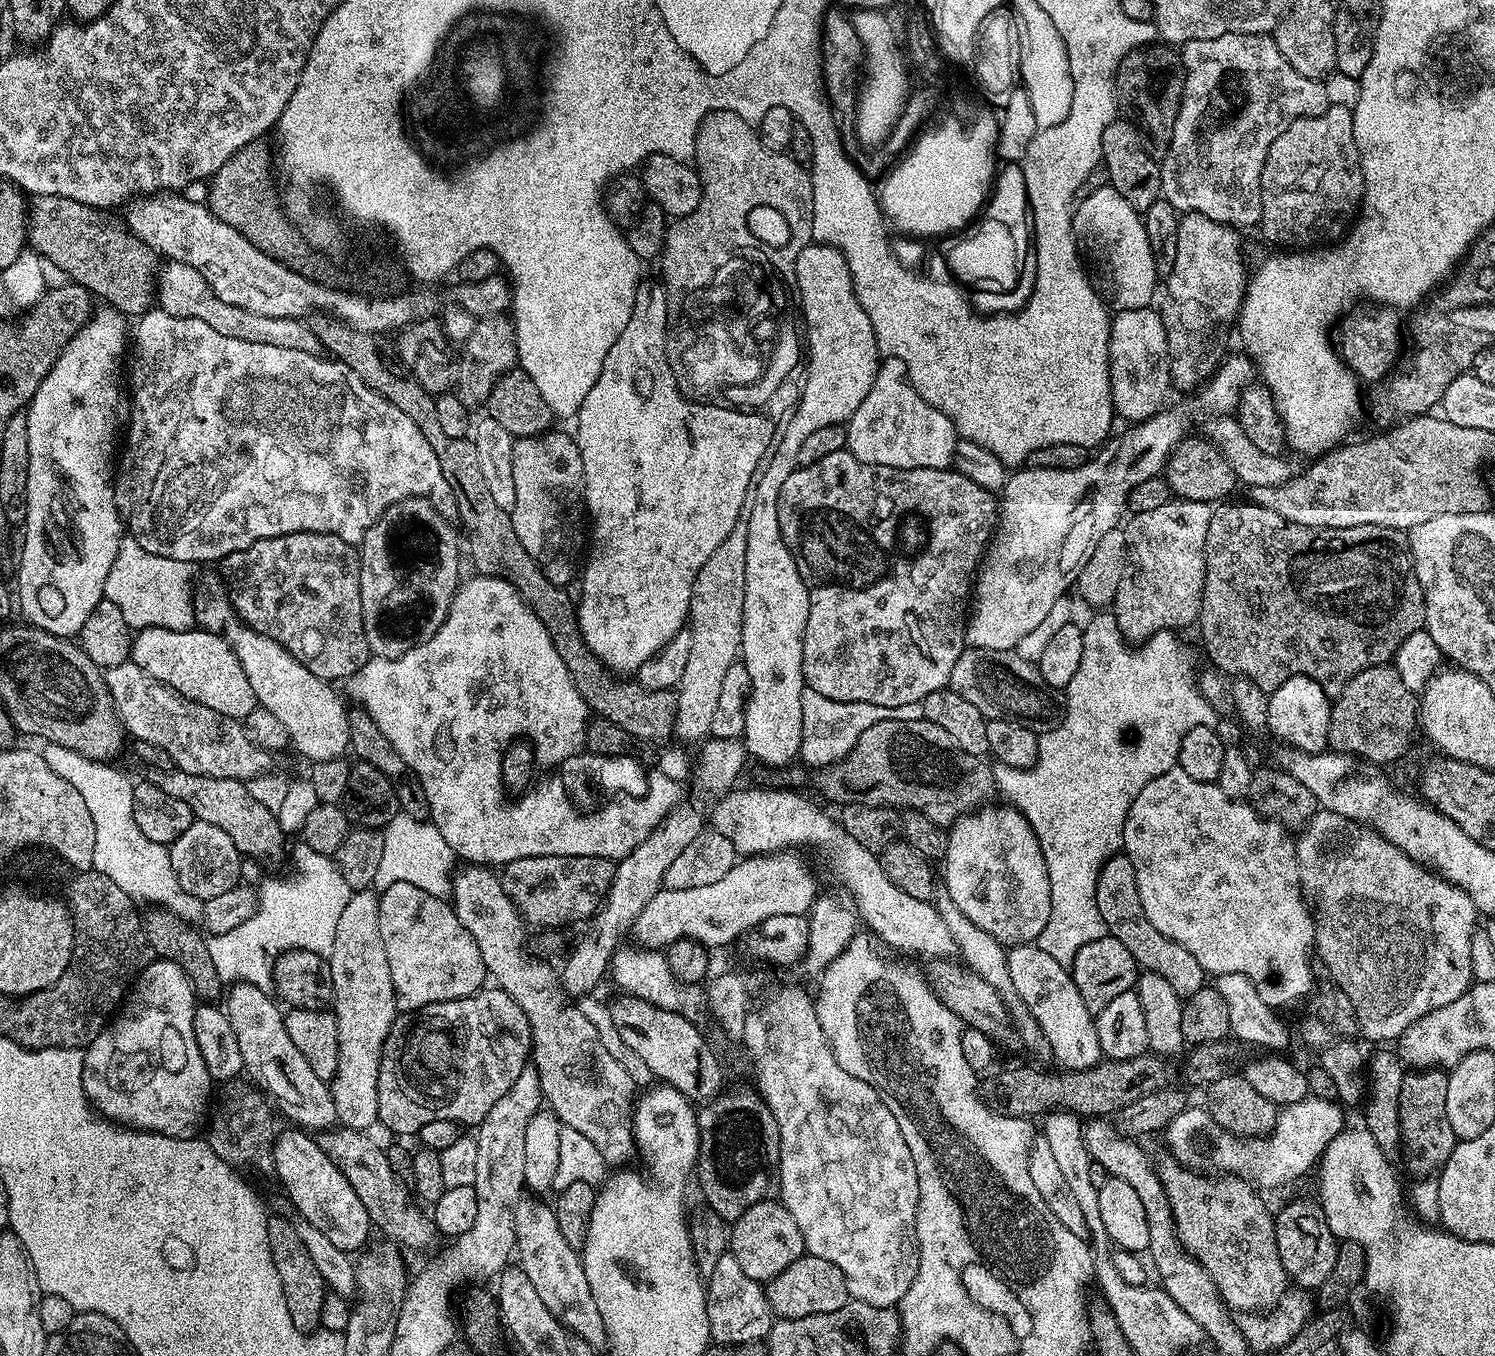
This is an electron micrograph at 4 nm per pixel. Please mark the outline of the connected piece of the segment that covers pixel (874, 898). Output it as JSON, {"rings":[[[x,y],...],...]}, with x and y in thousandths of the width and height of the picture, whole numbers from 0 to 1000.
{"rings":[[[513,580],[514,581],[496,581],[493,580],[492,583],[487,584],[486,586],[484,586],[481,588],[478,591],[479,597],[476,599],[476,603],[475,600],[475,608],[477,611],[480,614],[482,614],[483,615],[486,615],[486,618],[488,618],[488,621],[492,624],[493,629],[496,632],[500,633],[502,631],[512,631],[515,628],[523,628],[525,627],[535,627],[537,626],[537,622],[541,622],[543,625],[555,625],[555,628],[557,628],[558,631],[554,634],[554,640],[557,642],[557,646],[560,649],[561,651],[563,652],[563,654],[567,657],[567,663],[569,664],[571,670],[573,670],[573,676],[577,679],[577,684],[578,681],[581,688],[584,691],[592,693],[593,695],[595,696],[597,699],[601,699],[603,702],[611,702],[613,705],[621,705],[620,707],[621,709],[624,708],[631,708],[632,706],[636,706],[637,703],[639,702],[639,695],[638,695],[638,692],[635,692],[635,686],[633,686],[633,680],[630,680],[630,677],[627,674],[627,671],[626,670],[625,666],[615,664],[614,662],[611,662],[609,659],[605,659],[604,656],[601,656],[601,653],[598,653],[598,650],[595,650],[595,647],[593,647],[593,645],[591,644],[591,640],[589,638],[589,632],[585,628],[583,628],[582,627],[579,627],[579,625],[575,624],[574,621],[571,620],[570,618],[567,617],[567,615],[562,610],[561,607],[559,604],[557,605],[553,602],[553,600],[551,599],[548,596],[545,596],[544,594],[542,593],[542,591],[540,590],[538,587],[534,587],[534,583],[532,583],[525,583],[522,580]]]}

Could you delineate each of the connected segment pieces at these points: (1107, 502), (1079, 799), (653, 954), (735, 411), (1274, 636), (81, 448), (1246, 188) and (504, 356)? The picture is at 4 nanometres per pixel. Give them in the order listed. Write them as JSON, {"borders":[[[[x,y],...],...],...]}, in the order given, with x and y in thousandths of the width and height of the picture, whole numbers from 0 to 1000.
{"borders":[[[[823,263],[803,284],[797,294],[792,294],[790,298],[782,297],[769,309],[758,312],[753,320],[739,324],[724,344],[718,347],[700,347],[685,344],[675,350],[668,369],[668,386],[652,426],[652,442],[646,457],[646,472],[649,477],[657,479],[679,479],[680,475],[704,449],[705,444],[715,439],[722,425],[724,417],[729,414],[732,403],[740,397],[743,389],[750,386],[749,380],[753,380],[756,361],[762,356],[767,355],[767,353],[772,353],[778,349],[782,335],[795,321],[795,315],[799,311],[800,306],[803,304],[804,308],[810,308],[826,305],[827,298],[834,285],[832,282],[832,266],[835,263]]],[[[736,450],[730,453],[728,460],[724,461],[724,464],[724,488],[713,509],[713,515],[710,519],[708,534],[706,537],[702,537],[700,540],[695,541],[696,552],[692,563],[689,568],[678,568],[672,563],[664,563],[664,570],[666,574],[667,582],[670,585],[672,583],[677,589],[675,590],[676,594],[682,597],[686,605],[689,606],[689,609],[694,618],[697,633],[700,633],[700,645],[702,647],[702,680],[700,680],[694,695],[697,701],[700,701],[700,704],[702,704],[702,706],[705,706],[705,709],[712,712],[716,712],[718,706],[721,704],[721,701],[724,701],[724,698],[726,698],[726,695],[732,695],[734,692],[741,690],[741,684],[740,680],[737,680],[737,673],[734,671],[734,662],[733,662],[734,645],[741,633],[747,631],[752,625],[752,607],[759,588],[761,588],[761,586],[764,583],[764,580],[767,580],[767,577],[775,574],[775,571],[780,571],[780,568],[787,566],[787,560],[789,555],[791,544],[793,544],[793,538],[799,538],[799,535],[813,537],[815,534],[813,525],[811,523],[813,522],[811,517],[803,512],[799,499],[797,501],[797,487],[795,485],[794,479],[784,470],[786,468],[783,465],[772,468],[770,472],[763,474],[761,477],[763,479],[759,481],[757,479],[759,477],[756,476],[755,473],[752,471],[751,465],[748,465],[748,459],[743,451]]],[[[415,698],[409,705],[408,722],[415,728],[418,735],[426,735],[443,745],[453,746],[456,749],[466,751],[466,749],[472,743],[472,732],[468,726],[458,726],[453,722],[448,715],[447,706],[443,701],[431,699],[430,698]]],[[[429,208],[425,212],[424,217],[424,229],[421,229],[421,237],[419,237],[416,246],[413,246],[413,252],[411,252],[411,255],[408,255],[408,258],[403,267],[400,282],[397,282],[397,285],[395,285],[395,291],[392,291],[389,299],[385,303],[384,308],[384,312],[385,312],[384,324],[389,335],[392,381],[395,384],[395,403],[393,405],[392,412],[389,416],[389,424],[387,428],[388,442],[387,440],[385,461],[388,462],[388,467],[392,476],[407,493],[412,497],[425,497],[429,491],[429,488],[437,485],[437,482],[440,482],[440,479],[443,479],[443,476],[445,476],[445,473],[448,473],[448,471],[451,471],[451,468],[454,468],[458,462],[464,426],[472,414],[472,412],[475,412],[475,409],[478,409],[478,406],[480,406],[482,400],[486,397],[488,391],[491,391],[492,386],[496,383],[496,378],[502,369],[502,361],[504,359],[504,352],[506,350],[512,334],[518,327],[516,313],[514,310],[516,309],[513,306],[502,302],[461,295],[456,286],[452,284],[452,279],[447,269],[447,263],[444,260],[446,249],[447,215],[445,214],[443,209]]],[[[833,370],[833,372],[824,372],[819,378],[811,377],[809,391],[807,391],[805,411],[807,426],[801,464],[803,463],[803,469],[805,471],[805,478],[811,486],[810,492],[817,496],[822,496],[822,499],[831,499],[839,503],[849,512],[855,509],[858,503],[866,499],[873,499],[882,503],[882,506],[884,506],[884,509],[889,515],[893,515],[907,497],[911,496],[911,494],[922,490],[928,490],[933,485],[935,476],[938,476],[938,473],[940,473],[943,468],[949,466],[953,462],[953,436],[948,429],[948,423],[944,414],[944,402],[942,401],[941,395],[934,389],[928,389],[921,386],[900,389],[877,389],[863,385],[858,382],[858,379],[845,375],[843,372]]],[[[67,226],[62,229],[62,233],[60,235],[58,237],[55,240],[55,243],[52,243],[49,246],[49,249],[47,249],[47,252],[43,255],[41,258],[41,261],[39,264],[36,267],[36,270],[32,275],[31,276],[31,279],[28,279],[28,282],[25,285],[25,288],[23,291],[23,294],[21,294],[21,298],[19,299],[17,303],[19,305],[19,328],[20,329],[20,347],[19,347],[19,355],[17,355],[17,370],[19,371],[19,375],[17,376],[17,382],[16,383],[15,387],[15,392],[16,392],[16,402],[13,404],[13,420],[11,422],[11,431],[9,428],[9,434],[12,437],[12,448],[16,451],[15,456],[18,458],[19,461],[22,463],[27,463],[28,465],[31,465],[33,468],[36,468],[37,469],[42,469],[43,471],[51,471],[53,470],[54,465],[55,465],[55,462],[58,462],[58,456],[60,456],[60,450],[63,450],[63,447],[66,447],[66,444],[68,442],[70,442],[70,433],[71,432],[71,426],[74,423],[74,417],[76,417],[76,412],[79,409],[79,406],[80,405],[80,399],[82,397],[82,381],[80,380],[80,375],[78,374],[78,361],[76,359],[76,337],[79,333],[79,324],[78,327],[78,318],[81,318],[82,316],[82,310],[80,313],[80,306],[84,306],[84,304],[84,286],[83,289],[83,286],[80,284],[80,268],[84,268],[84,265],[84,257],[83,260],[83,244],[87,242],[86,237],[84,235],[83,231],[79,229],[78,227],[75,227],[73,226]]],[[[817,25],[817,28],[807,28],[806,29],[799,29],[795,32],[791,33],[791,44],[792,45],[792,69],[791,69],[791,75],[788,81],[788,90],[785,90],[785,102],[783,102],[783,108],[780,111],[778,118],[775,119],[776,122],[776,140],[778,147],[783,149],[783,152],[785,152],[787,156],[791,158],[793,156],[801,156],[807,161],[809,161],[812,164],[817,164],[818,165],[823,165],[827,170],[833,170],[837,167],[842,166],[843,159],[844,158],[844,146],[843,145],[843,132],[844,131],[844,122],[847,119],[847,114],[849,111],[849,108],[852,105],[852,102],[855,102],[855,99],[858,99],[858,96],[860,96],[860,93],[863,93],[868,87],[872,86],[881,86],[884,84],[890,78],[890,73],[888,74],[888,68],[886,66],[886,63],[884,60],[879,58],[874,58],[874,55],[868,55],[868,52],[866,52],[866,49],[863,49],[863,46],[860,46],[860,43],[858,43],[858,37],[855,37],[853,29],[850,26],[842,27],[841,25]]],[[[339,232],[322,233],[319,235],[316,245],[313,251],[309,254],[310,260],[306,263],[306,274],[304,288],[314,302],[326,299],[328,288],[336,279],[338,275],[346,271],[345,265],[345,244],[342,242],[342,237]]]]}

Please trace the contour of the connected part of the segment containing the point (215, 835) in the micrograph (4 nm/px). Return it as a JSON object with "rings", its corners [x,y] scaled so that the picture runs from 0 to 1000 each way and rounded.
{"rings":[[[129,604],[124,615],[122,615],[114,623],[112,629],[122,656],[124,656],[124,659],[130,659],[130,662],[134,665],[146,659],[151,659],[151,656],[157,656],[161,651],[161,628],[157,624],[154,615],[151,615],[151,612],[146,612],[146,609],[140,606]]]}

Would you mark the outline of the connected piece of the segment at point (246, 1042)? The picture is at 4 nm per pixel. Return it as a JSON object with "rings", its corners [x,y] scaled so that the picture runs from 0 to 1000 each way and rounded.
{"rings":[[[159,724],[152,729],[151,736],[152,733],[151,746],[154,757],[157,757],[159,774],[162,774],[163,791],[167,794],[168,799],[181,809],[187,822],[196,826],[199,833],[213,836],[223,831],[225,825],[220,797],[210,792],[210,788],[206,785],[205,780],[202,780],[199,771],[197,771],[194,763],[191,763],[188,741],[177,729],[169,726]]]}

